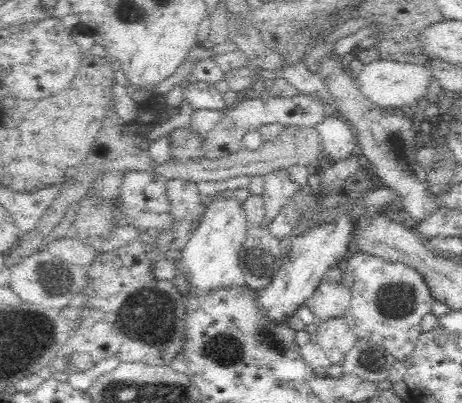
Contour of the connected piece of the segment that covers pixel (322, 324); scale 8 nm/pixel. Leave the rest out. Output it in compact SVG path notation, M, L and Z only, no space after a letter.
M343 317L328 318L316 321L315 333L312 339L329 357L332 364L342 364L344 356L358 341L355 333L343 320Z

